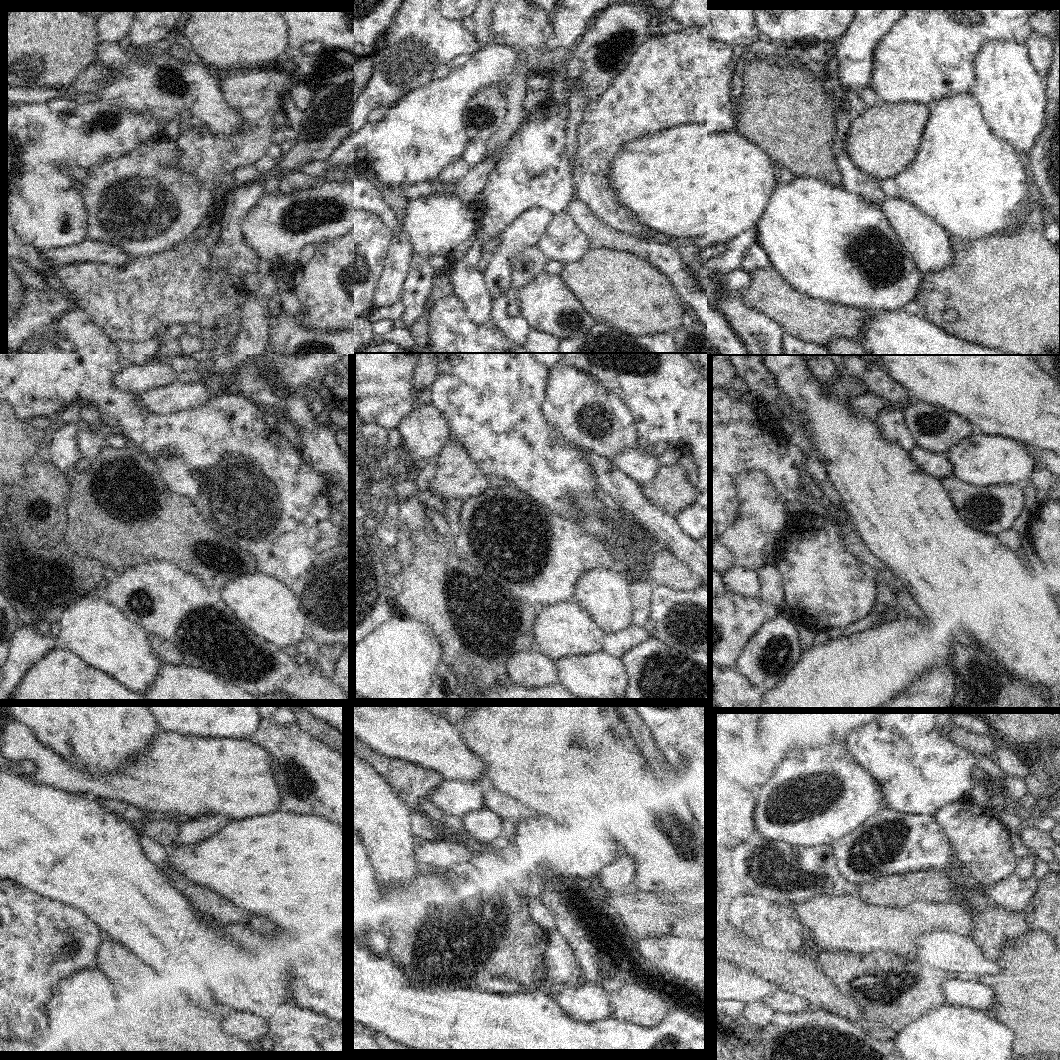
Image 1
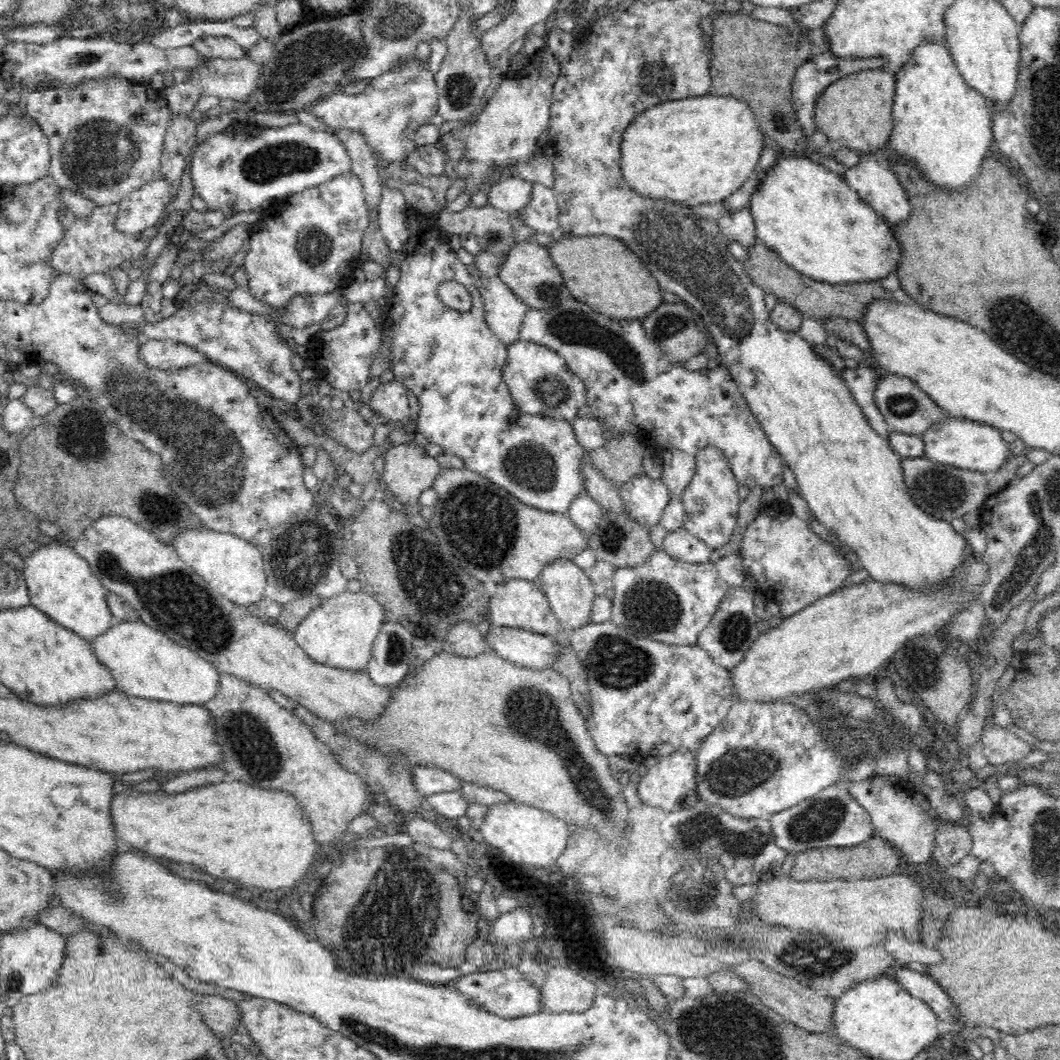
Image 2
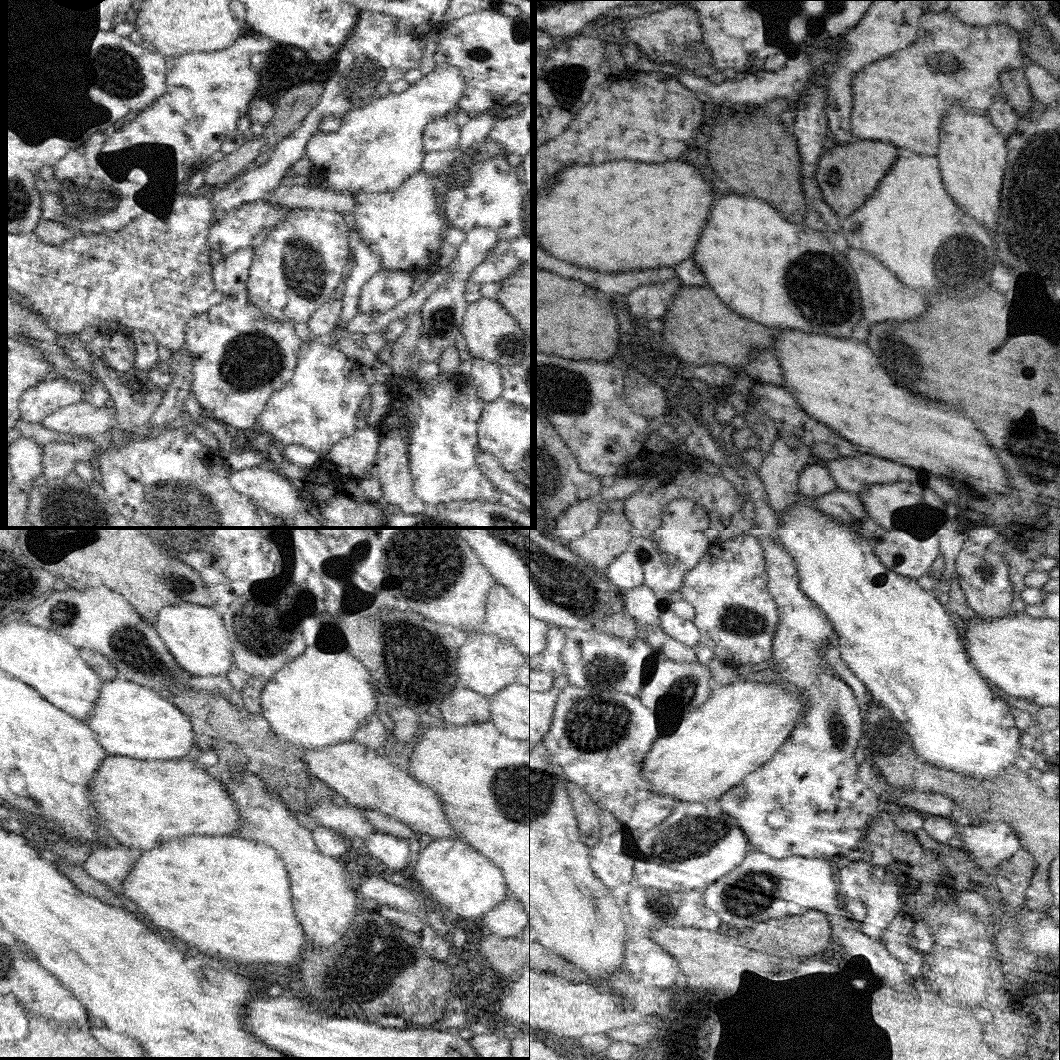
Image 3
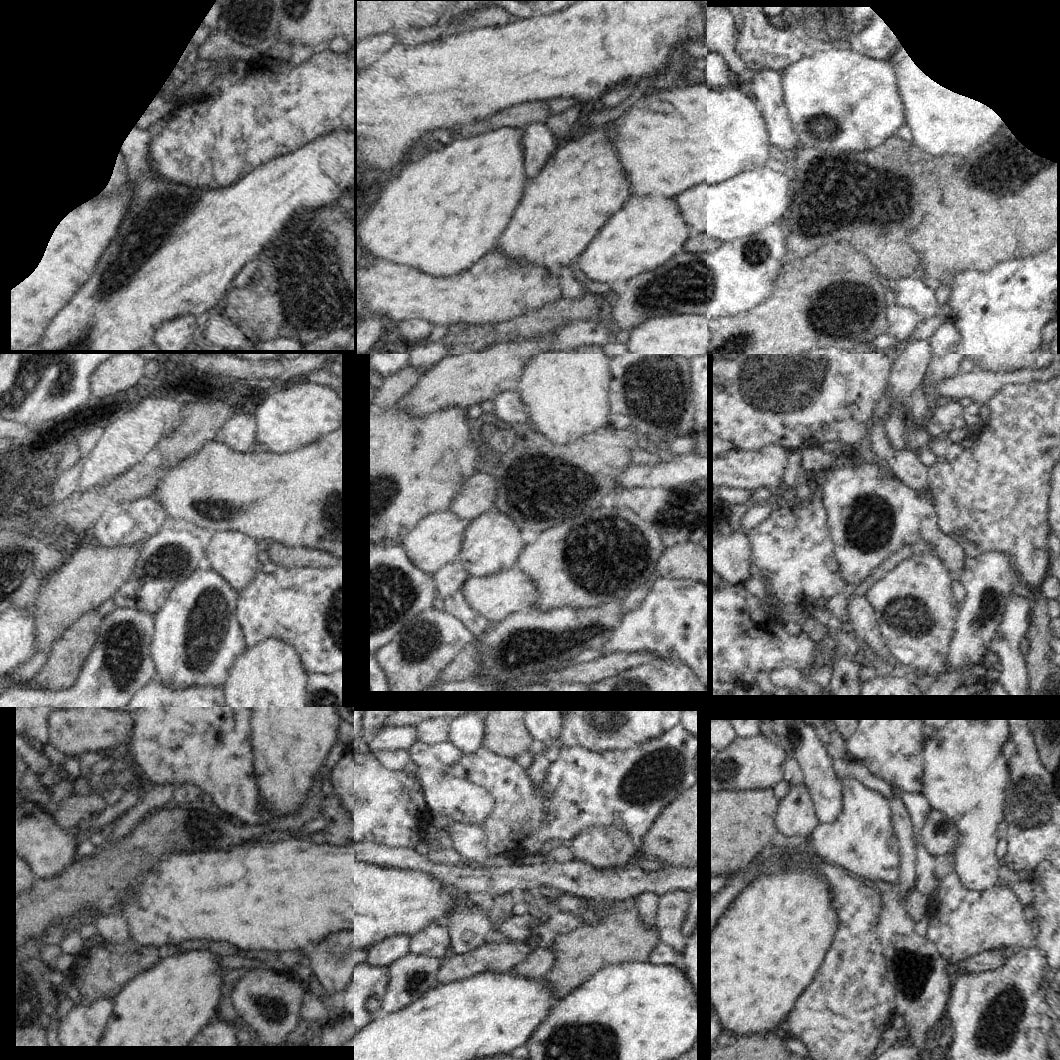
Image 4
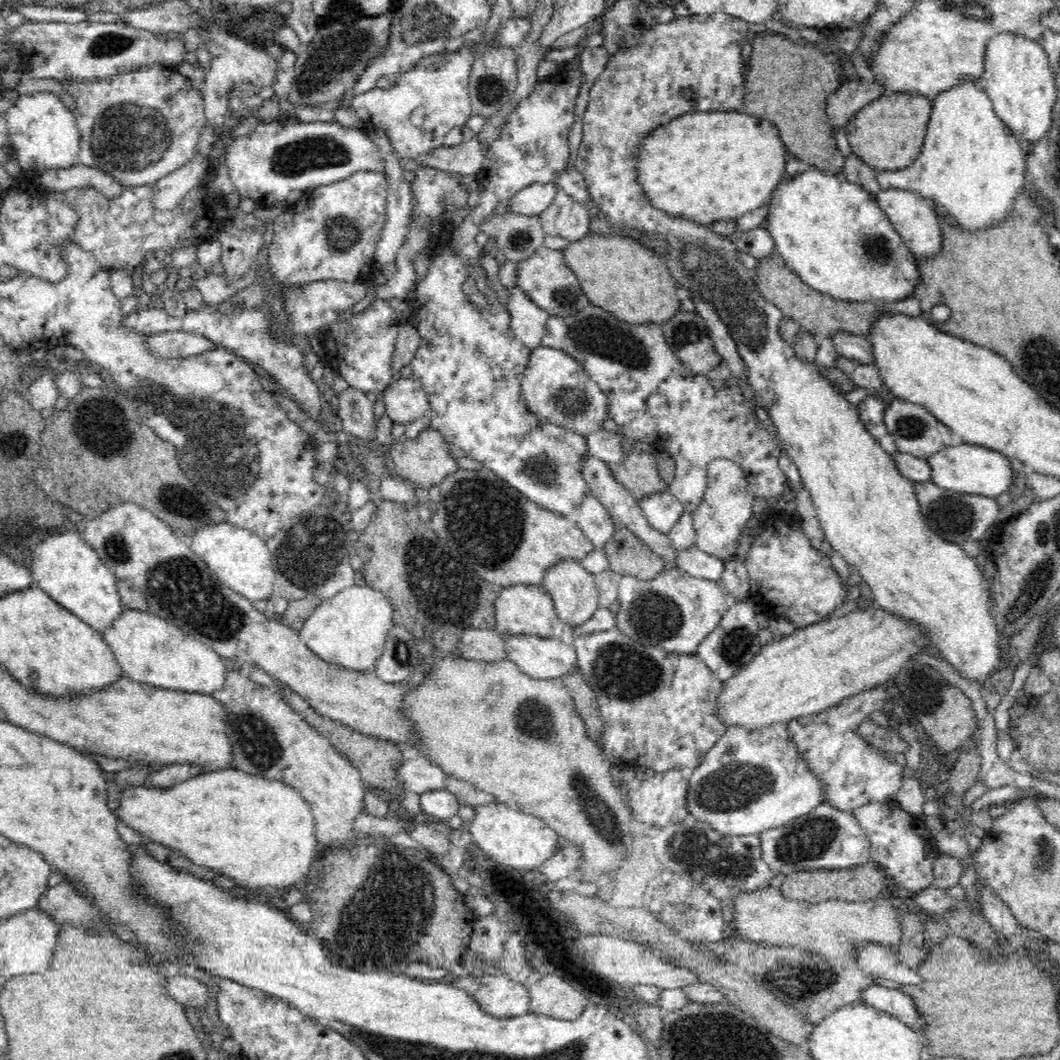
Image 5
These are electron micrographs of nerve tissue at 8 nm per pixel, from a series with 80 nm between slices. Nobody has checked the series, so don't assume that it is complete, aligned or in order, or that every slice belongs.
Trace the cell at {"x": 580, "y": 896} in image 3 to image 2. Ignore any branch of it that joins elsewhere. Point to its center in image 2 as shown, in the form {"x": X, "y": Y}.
{"x": 514, "y": 729}

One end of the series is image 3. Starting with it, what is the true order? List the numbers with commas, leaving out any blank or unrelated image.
3, 4, 1, 5, 2

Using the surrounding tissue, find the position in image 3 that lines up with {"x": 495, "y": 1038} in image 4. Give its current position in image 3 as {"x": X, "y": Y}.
{"x": 864, "y": 367}

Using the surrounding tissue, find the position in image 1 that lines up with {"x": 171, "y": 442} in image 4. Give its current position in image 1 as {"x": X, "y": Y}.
{"x": 661, "y": 924}

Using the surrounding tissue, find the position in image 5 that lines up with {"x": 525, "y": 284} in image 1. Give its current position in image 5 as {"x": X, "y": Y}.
{"x": 519, "y": 258}

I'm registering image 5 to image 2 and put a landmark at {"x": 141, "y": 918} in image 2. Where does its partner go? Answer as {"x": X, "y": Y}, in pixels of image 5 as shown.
{"x": 133, "y": 903}

